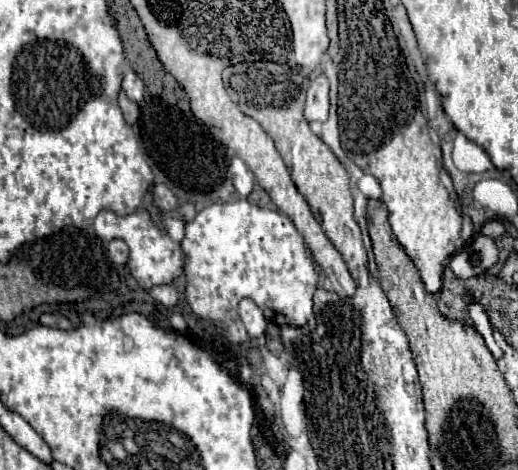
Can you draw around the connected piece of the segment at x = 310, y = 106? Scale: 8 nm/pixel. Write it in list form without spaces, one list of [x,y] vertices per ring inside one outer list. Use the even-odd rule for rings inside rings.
[[[318,76],[310,84],[304,118],[308,122],[314,122],[314,120],[324,122],[328,118],[328,80],[326,80],[326,76]]]

